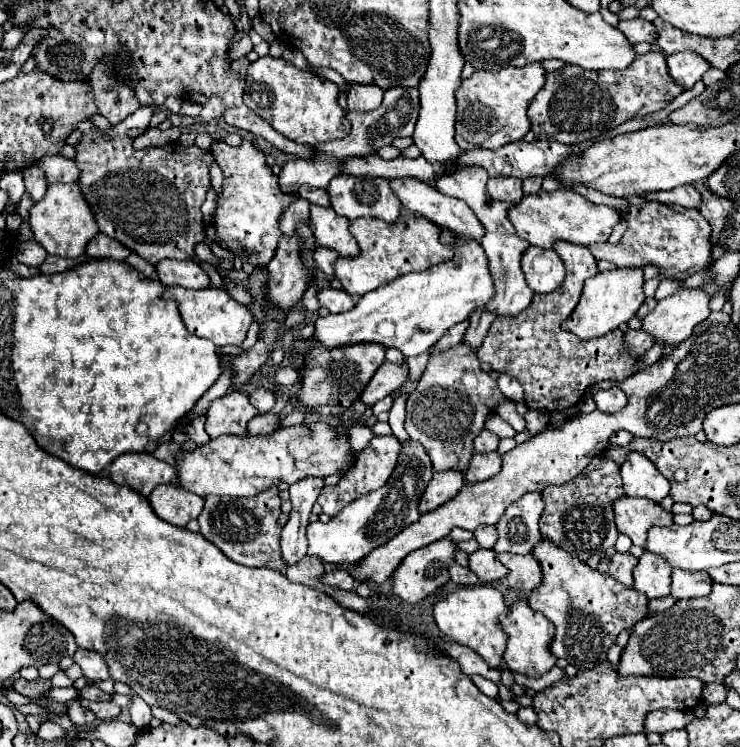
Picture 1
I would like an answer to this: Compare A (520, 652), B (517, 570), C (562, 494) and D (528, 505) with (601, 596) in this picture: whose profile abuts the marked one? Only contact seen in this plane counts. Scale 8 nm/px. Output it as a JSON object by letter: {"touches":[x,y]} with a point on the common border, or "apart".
{"A":{"touches":[550,622]},"B":{"touches":[540,570]},"C":{"touches":[563,548]},"D":{"touches":[535,546]}}

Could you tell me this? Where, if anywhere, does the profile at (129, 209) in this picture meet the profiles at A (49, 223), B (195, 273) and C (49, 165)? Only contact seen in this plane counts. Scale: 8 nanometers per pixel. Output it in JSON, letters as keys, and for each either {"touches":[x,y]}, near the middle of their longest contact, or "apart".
{"A":{"touches":[88,206]},"B":{"touches":[172,258]},"C":{"touches":[78,169]}}

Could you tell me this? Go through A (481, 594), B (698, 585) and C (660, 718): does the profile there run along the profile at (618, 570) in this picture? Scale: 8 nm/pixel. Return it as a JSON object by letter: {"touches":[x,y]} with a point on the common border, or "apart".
{"A":"apart","B":"apart","C":"apart"}

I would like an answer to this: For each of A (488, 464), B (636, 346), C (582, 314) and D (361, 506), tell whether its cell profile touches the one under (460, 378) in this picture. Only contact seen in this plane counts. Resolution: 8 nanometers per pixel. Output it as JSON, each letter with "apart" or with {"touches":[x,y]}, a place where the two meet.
{"A":{"touches":[469,462]},"B":"apart","C":"apart","D":{"touches":[425,451]}}

